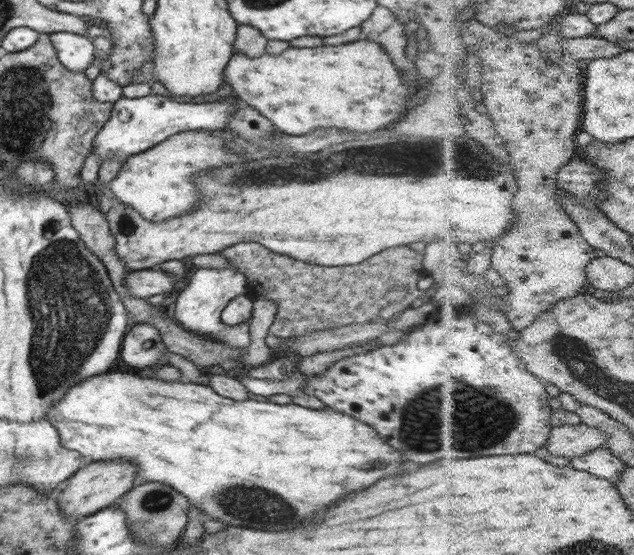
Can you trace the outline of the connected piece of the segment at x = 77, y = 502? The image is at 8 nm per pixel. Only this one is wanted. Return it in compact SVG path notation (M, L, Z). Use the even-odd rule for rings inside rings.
M96 461L84 469L78 469L78 473L74 473L69 479L58 499L62 513L68 511L68 515L92 515L108 506L115 507L137 485L137 465L132 465L131 461Z

